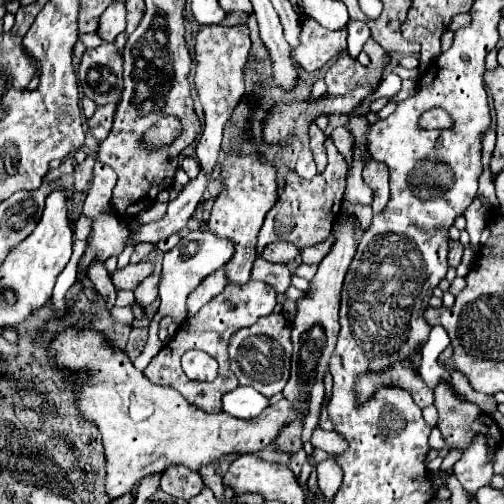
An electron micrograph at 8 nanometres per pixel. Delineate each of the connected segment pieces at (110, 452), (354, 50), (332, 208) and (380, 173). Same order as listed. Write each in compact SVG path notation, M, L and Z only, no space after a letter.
M67 326L47 344L47 354L59 374L69 376L73 384L81 380L75 406L103 436L107 458L105 488L111 500L131 492L139 478L163 472L169 466L201 470L227 454L259 452L275 442L281 428L297 416L287 400L279 400L251 420L233 418L225 412L203 412L189 404L175 388L151 384L145 374L133 366L125 350L117 348L99 330Z
M351 20L347 24L347 30L349 30L349 38L347 38L347 52L349 56L359 56L359 52L363 50L363 44L371 38L371 30L365 22L361 20Z
M325 140L325 154L327 154L327 166L323 172L317 172L315 178L305 180L295 170L289 170L285 178L285 188L279 192L279 200L267 212L267 218L263 222L263 228L259 232L257 250L261 250L275 242L275 240L287 240L295 244L299 250L305 250L309 246L321 244L329 238L331 228L335 224L335 216L341 212L341 198L345 190L345 176L347 176L347 162L343 156L339 156L339 150L331 140Z
M371 160L371 162L367 164L365 172L363 172L363 178L365 178L365 182L371 184L373 190L375 190L375 200L373 200L371 208L373 208L375 214L379 214L379 212L387 206L387 202L389 202L389 184L387 184L389 174L387 174L387 166L381 164L381 162Z

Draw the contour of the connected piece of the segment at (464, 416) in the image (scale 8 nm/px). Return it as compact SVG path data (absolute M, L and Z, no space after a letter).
M449 384L435 388L435 408L439 410L437 428L443 432L449 448L467 448L475 434L485 434L487 442L495 448L501 444L495 420L479 406L459 400Z

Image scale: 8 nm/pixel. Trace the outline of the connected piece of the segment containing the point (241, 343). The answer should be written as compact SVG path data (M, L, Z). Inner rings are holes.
M269 314L259 320L259 324L251 328L241 328L229 340L229 358L231 370L239 378L241 386L251 386L263 396L279 394L287 380L291 368L291 324L277 322L275 314Z

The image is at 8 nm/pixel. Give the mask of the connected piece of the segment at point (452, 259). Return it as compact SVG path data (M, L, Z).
M451 240L449 242L449 266L457 268L459 262L461 262L461 256L463 256L463 244Z

